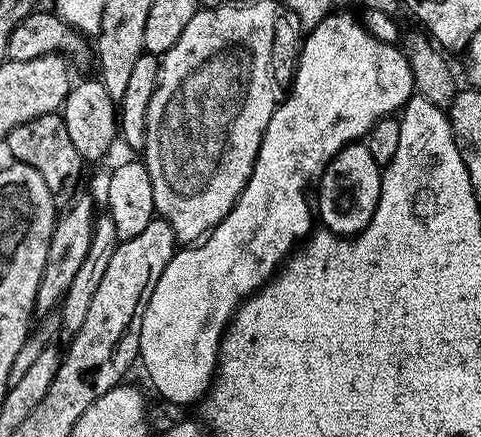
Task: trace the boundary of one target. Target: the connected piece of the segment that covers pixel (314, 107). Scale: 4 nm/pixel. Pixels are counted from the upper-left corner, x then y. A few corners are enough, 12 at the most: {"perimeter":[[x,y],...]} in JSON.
{"perimeter":[[303,43],[241,199],[175,252],[138,355],[206,396],[235,309],[316,225],[326,164],[415,96],[397,44]]}

